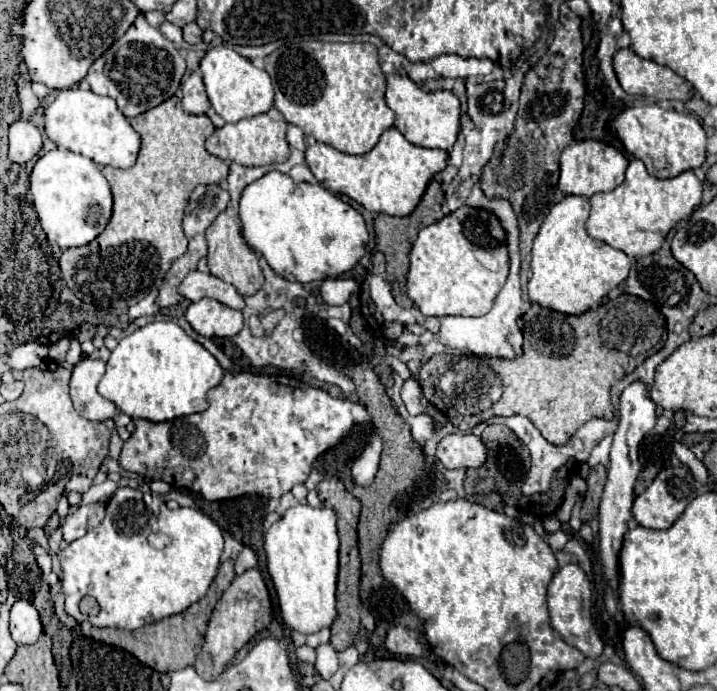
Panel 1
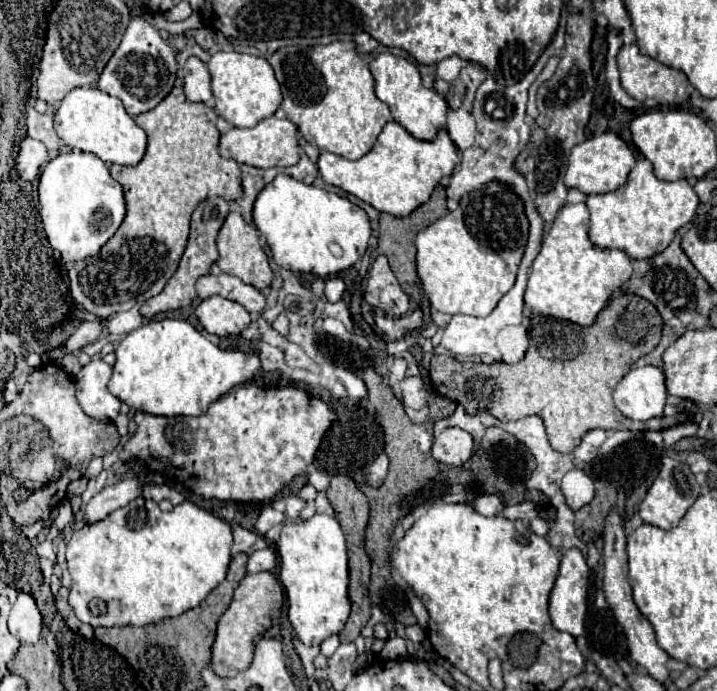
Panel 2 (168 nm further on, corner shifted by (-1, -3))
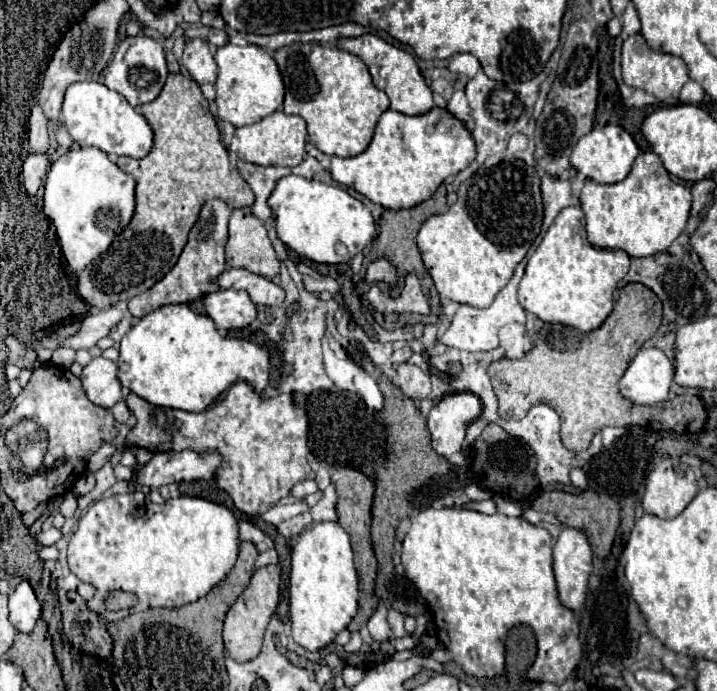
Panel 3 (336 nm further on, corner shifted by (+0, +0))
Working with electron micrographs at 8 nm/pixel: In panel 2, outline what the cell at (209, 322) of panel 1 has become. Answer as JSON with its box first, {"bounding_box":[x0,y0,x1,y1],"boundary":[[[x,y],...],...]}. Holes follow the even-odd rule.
{"bounding_box":[195,295,249,337],"boundary":[[[213,295],[199,303],[195,315],[207,333],[227,337],[239,335],[245,327],[249,327],[249,313],[235,301]]]}

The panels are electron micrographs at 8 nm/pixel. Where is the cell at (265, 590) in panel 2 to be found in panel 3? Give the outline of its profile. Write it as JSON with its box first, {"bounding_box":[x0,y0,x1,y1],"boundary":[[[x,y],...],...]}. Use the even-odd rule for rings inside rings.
{"bounding_box":[224,564,280,662],"boundary":[[[274,564],[258,568],[248,588],[238,596],[238,600],[234,602],[234,606],[230,608],[224,620],[224,646],[230,658],[234,658],[236,662],[248,662],[260,654],[262,638],[278,606],[278,600],[280,600],[280,566]]]}

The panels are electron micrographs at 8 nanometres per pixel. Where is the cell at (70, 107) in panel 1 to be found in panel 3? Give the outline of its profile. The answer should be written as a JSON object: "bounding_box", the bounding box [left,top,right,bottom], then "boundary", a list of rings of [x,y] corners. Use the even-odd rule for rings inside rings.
{"bounding_box":[62,82,152,158],"boundary":[[[76,82],[68,86],[62,104],[62,124],[74,142],[100,148],[106,154],[144,158],[152,148],[152,128],[148,120],[130,106],[124,96],[100,82]]]}

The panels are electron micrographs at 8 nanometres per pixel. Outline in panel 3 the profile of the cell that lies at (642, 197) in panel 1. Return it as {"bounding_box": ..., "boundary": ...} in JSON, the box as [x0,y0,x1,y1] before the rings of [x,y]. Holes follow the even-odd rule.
{"bounding_box":[580,152,690,258],"boundary":[[[654,152],[640,154],[622,182],[598,184],[594,180],[586,180],[580,192],[580,208],[586,214],[588,242],[598,248],[620,248],[628,256],[636,258],[666,250],[686,228],[690,204],[690,190],[670,178],[660,156]]]}

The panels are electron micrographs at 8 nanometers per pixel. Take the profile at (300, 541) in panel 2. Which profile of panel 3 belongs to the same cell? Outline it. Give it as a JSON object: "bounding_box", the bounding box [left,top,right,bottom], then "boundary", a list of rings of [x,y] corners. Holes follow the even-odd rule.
{"bounding_box":[290,522,358,652],"boundary":[[[320,522],[292,542],[290,622],[292,638],[308,652],[330,646],[358,610],[358,572],[350,538],[338,522]]]}

